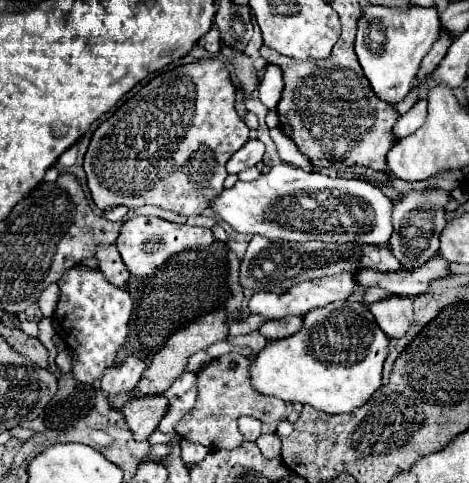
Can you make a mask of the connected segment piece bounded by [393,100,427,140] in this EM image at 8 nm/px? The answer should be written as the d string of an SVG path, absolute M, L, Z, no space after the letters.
M419 100L407 114L399 116L399 122L395 122L393 126L393 136L401 140L417 132L425 124L425 118L427 118L427 100Z

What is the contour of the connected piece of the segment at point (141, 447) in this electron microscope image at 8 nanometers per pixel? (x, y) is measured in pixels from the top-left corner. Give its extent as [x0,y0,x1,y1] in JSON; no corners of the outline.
[127,440,163,464]

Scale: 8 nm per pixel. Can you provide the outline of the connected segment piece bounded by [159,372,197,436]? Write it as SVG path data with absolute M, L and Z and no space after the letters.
M197 372L181 374L181 378L177 378L177 382L173 382L173 386L169 386L165 396L169 400L169 414L165 414L165 418L161 418L159 430L163 434L175 436L177 434L175 424L183 418L185 412L189 412L195 406L195 400L197 400Z

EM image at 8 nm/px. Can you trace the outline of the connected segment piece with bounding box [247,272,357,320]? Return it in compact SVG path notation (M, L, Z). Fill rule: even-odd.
M343 272L343 274L335 274L335 276L325 276L325 278L317 278L317 280L309 280L309 282L301 282L297 286L293 286L291 290L279 294L279 292L269 292L269 290L257 290L247 306L247 314L259 314L263 318L285 318L285 316L303 316L313 308L319 306L327 306L335 300L347 300L349 294L353 294L357 290L357 284L353 282L353 274Z

